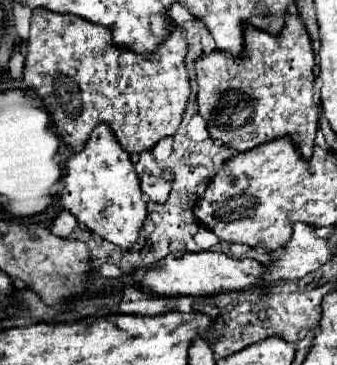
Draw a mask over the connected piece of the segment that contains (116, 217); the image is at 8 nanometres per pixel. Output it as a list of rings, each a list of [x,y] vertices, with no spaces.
[[[98,124],[84,150],[66,162],[60,204],[66,212],[74,214],[86,230],[120,246],[122,250],[130,250],[136,244],[144,218],[148,216],[146,198],[140,190],[140,180],[136,178],[130,154],[122,150],[106,124]]]

